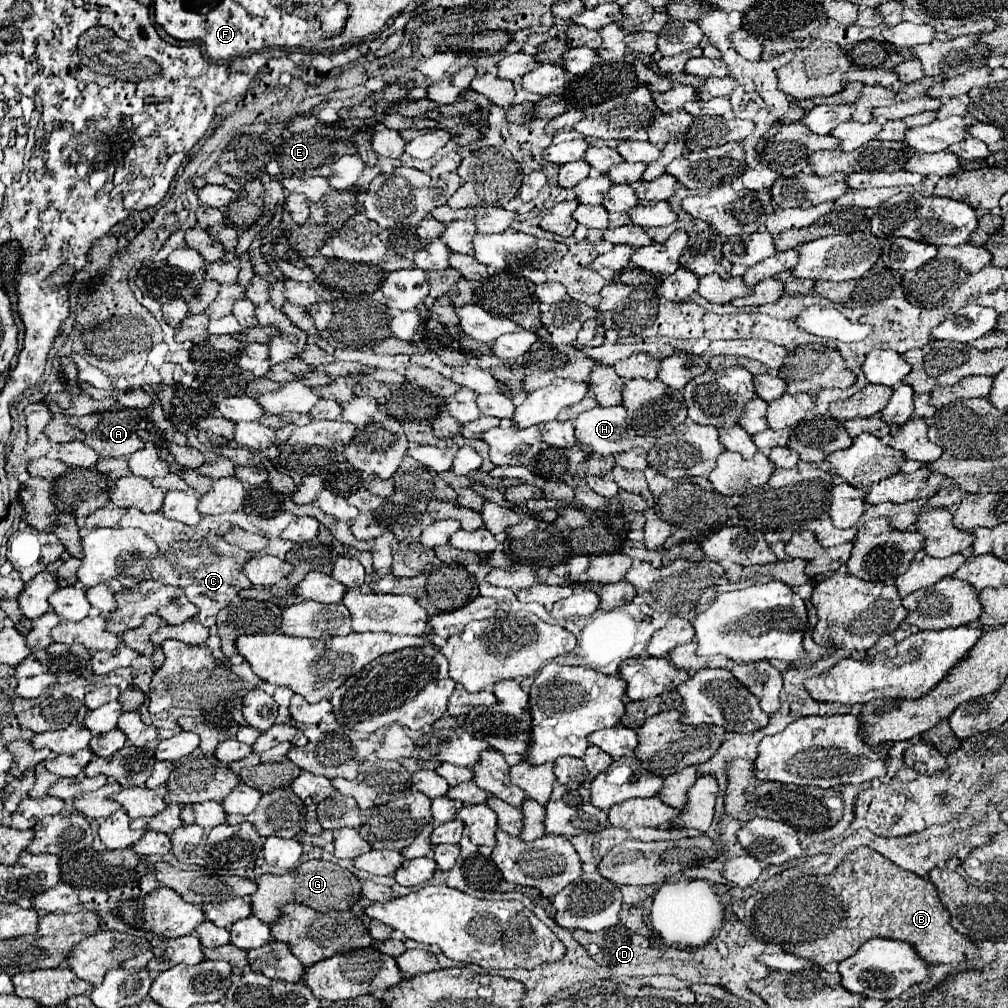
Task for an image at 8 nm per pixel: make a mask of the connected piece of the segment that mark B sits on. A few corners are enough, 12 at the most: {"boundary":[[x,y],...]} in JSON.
{"boundary":[[861,846],[791,884],[791,954],[869,938],[929,964],[979,956],[937,888]]}

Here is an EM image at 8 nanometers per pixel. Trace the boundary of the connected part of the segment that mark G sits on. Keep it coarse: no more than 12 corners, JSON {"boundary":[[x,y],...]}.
{"boundary":[[309,860],[281,876],[261,874],[251,914],[271,924],[279,906],[347,910],[361,880]]}

